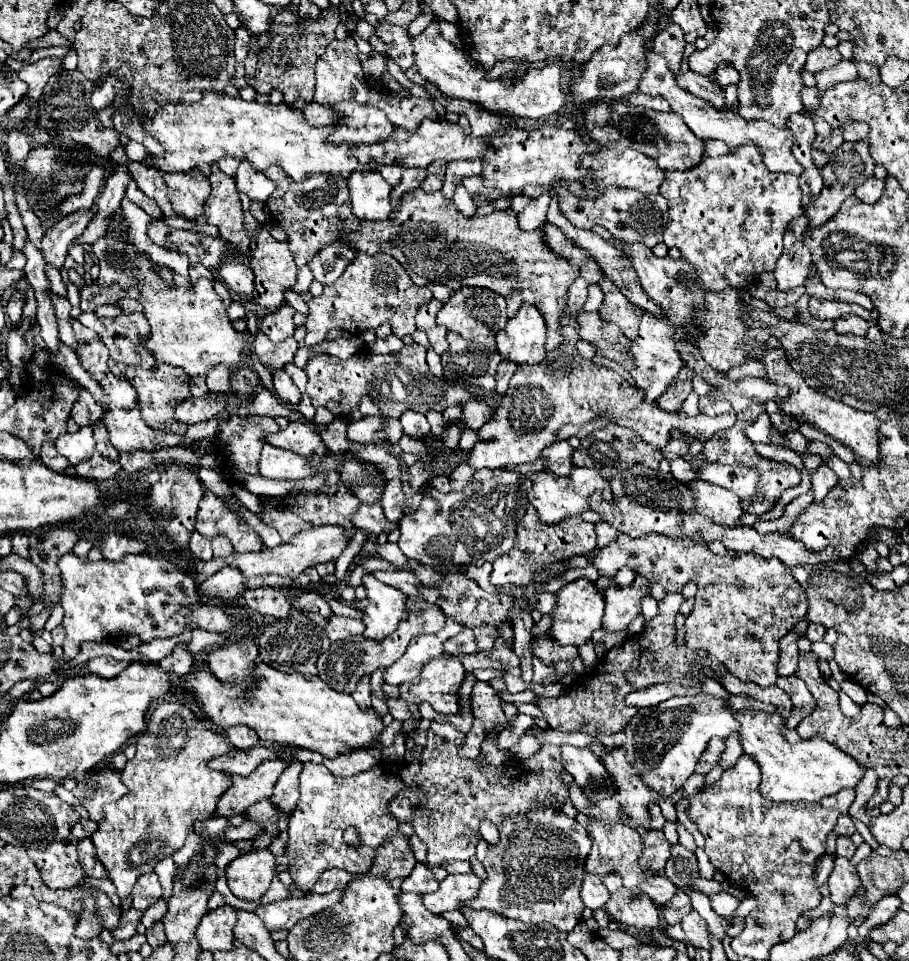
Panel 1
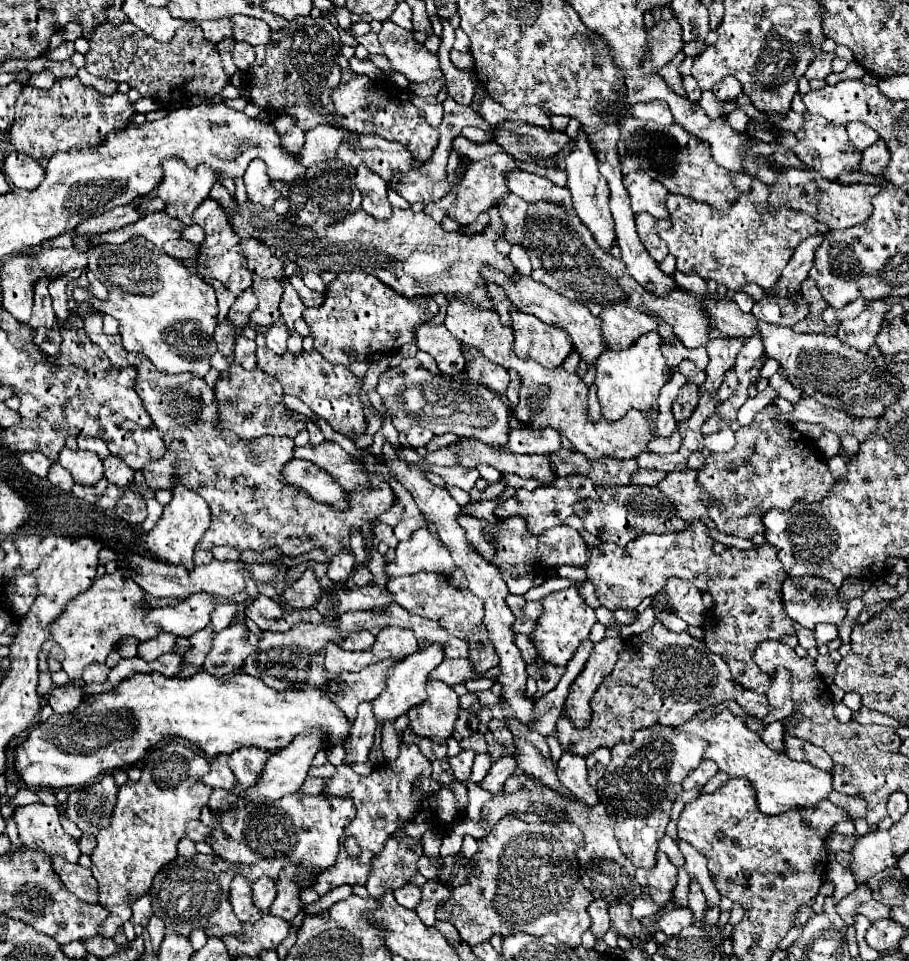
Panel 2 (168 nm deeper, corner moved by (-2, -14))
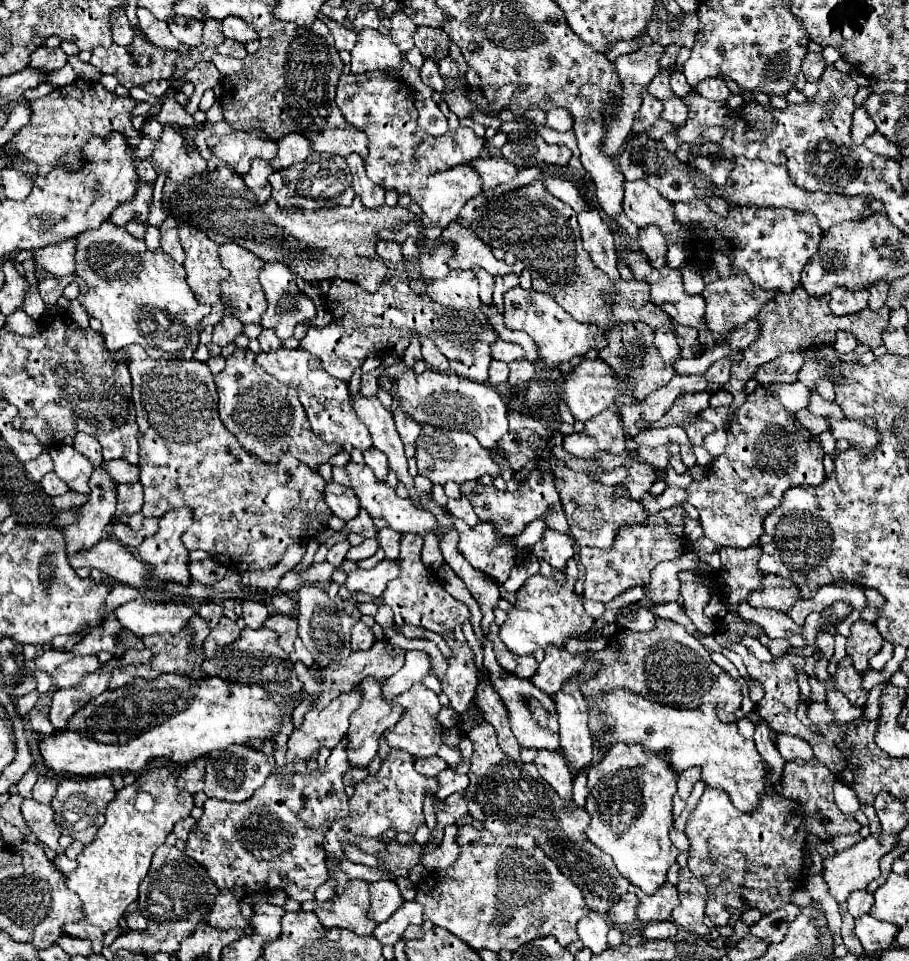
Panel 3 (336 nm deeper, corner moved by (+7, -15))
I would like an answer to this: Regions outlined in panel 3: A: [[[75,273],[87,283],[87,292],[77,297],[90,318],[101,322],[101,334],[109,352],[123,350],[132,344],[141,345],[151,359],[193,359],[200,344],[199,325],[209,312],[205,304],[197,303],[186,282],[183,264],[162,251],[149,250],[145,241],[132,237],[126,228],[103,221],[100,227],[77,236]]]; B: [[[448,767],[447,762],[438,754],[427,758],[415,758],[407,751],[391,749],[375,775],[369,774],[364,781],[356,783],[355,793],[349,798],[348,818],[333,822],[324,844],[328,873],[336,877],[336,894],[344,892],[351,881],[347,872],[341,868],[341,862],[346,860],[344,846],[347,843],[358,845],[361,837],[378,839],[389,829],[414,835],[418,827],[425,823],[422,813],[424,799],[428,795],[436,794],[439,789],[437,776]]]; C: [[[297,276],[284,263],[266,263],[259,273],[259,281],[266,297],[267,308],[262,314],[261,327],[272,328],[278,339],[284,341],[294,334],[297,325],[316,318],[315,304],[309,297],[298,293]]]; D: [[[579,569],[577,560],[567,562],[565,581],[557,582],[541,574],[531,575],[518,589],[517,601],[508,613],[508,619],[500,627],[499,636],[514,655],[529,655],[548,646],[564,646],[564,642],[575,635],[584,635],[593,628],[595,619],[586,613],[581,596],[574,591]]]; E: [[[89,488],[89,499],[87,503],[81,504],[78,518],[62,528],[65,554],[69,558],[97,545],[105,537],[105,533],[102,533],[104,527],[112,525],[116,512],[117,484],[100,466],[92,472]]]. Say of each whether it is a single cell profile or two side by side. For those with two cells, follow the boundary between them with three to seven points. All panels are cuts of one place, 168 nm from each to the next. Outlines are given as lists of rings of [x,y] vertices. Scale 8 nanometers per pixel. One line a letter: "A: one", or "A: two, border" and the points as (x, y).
A: one
B: two, border (415, 758), (413, 766), (419, 772), (427, 776), (436, 777)
C: one
D: one
E: one

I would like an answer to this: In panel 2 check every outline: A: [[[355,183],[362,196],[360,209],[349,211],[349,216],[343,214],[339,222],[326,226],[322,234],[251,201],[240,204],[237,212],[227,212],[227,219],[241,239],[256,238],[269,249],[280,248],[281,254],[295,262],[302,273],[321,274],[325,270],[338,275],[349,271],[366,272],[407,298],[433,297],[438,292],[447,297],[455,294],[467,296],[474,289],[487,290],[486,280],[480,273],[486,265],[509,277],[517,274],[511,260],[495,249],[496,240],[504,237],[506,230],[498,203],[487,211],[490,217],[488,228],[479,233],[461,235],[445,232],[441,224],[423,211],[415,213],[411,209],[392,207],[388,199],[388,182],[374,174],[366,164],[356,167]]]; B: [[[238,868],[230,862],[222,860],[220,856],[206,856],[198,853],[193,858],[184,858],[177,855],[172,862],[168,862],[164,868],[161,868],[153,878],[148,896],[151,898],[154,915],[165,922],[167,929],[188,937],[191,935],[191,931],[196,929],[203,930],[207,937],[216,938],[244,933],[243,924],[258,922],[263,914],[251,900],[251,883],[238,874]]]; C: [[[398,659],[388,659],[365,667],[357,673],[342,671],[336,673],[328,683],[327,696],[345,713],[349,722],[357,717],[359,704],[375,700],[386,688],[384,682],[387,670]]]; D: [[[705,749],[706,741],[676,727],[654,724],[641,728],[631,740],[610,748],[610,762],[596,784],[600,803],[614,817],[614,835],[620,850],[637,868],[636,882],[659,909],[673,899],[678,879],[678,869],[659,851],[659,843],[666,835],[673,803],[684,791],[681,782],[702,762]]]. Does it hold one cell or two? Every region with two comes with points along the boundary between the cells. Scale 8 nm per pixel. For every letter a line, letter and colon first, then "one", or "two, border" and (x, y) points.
A: two, border (392, 207), (390, 216), (383, 220), (375, 220), (362, 208), (360, 209)
B: two, border (237, 872), (229, 884), (228, 902), (234, 915), (243, 923)
C: one
D: two, border (658, 850), (655, 865), (650, 868), (639, 867), (637, 869)

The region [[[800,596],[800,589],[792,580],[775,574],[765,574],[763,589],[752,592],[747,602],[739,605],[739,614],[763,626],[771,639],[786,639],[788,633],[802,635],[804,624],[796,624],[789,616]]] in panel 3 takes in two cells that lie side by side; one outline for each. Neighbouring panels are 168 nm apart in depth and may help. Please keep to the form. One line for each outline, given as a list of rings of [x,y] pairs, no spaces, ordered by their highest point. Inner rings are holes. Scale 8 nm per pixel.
[[[765,574],[763,589],[752,592],[748,603],[754,608],[789,614],[792,606],[795,606],[801,598],[800,589],[792,583],[792,580],[775,574]]]
[[[747,602],[739,605],[739,614],[743,619],[749,619],[763,626],[764,634],[771,639],[786,639],[788,633],[802,635],[804,624],[796,624],[789,614],[771,609],[751,607]]]

